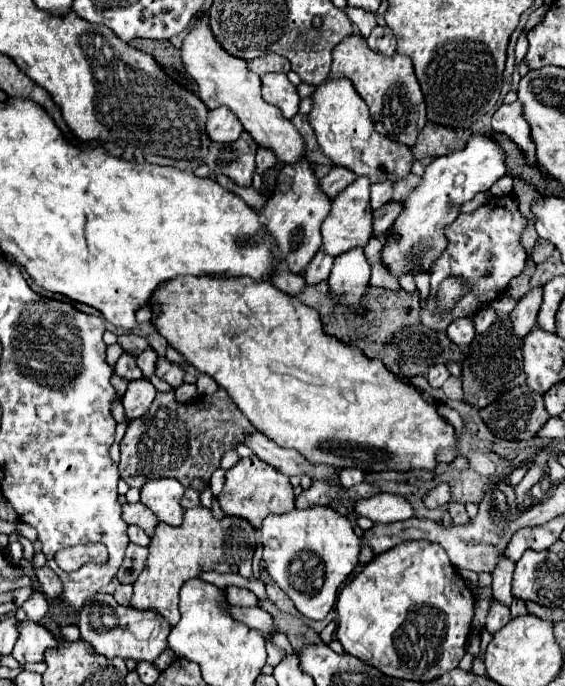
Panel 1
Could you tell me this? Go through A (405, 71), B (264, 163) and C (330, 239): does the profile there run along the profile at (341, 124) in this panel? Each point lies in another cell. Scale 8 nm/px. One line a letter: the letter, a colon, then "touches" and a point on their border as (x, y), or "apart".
A: touches (369, 111)
B: apart
C: touches (367, 178)

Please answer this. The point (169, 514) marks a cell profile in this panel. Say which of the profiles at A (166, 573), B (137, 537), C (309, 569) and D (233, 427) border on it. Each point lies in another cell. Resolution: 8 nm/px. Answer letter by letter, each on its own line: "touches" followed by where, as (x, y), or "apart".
A: touches (172, 524)
B: apart
C: apart
D: touches (163, 476)

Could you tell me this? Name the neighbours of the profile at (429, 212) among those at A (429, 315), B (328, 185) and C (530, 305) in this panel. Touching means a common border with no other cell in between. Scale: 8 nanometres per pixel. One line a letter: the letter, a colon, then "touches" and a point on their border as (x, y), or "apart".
A: touches (445, 241)
B: apart
C: apart

